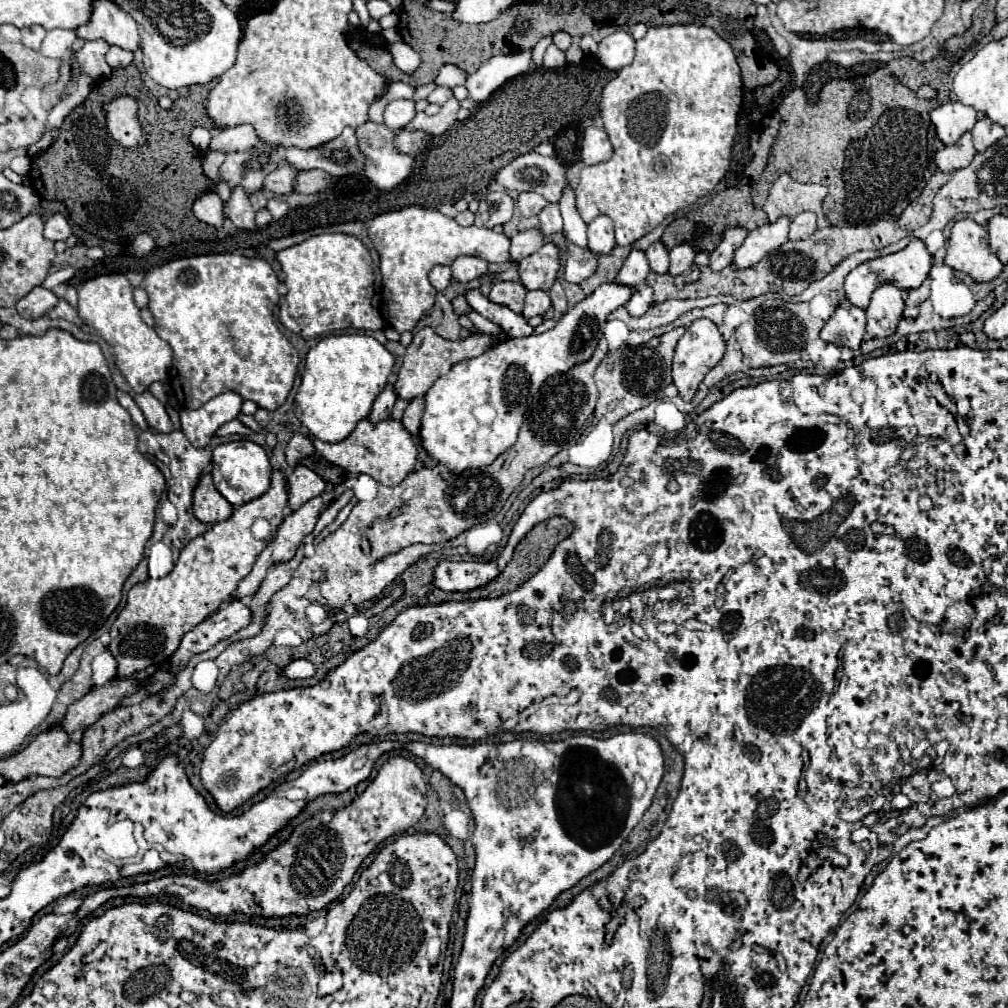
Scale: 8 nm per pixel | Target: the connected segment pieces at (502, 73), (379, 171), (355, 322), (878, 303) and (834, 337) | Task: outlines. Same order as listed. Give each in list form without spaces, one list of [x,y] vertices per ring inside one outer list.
[[[531,49],[511,53],[511,55],[495,55],[487,63],[483,63],[473,75],[469,75],[467,89],[473,101],[483,103],[495,93],[505,81],[525,73],[531,65]]]
[[[367,121],[357,127],[357,139],[365,153],[365,177],[381,191],[393,191],[407,183],[413,171],[413,157],[393,149],[393,131],[387,125]]]
[[[319,235],[299,245],[283,249],[277,259],[285,273],[287,307],[279,321],[303,339],[315,339],[343,329],[383,329],[385,321],[371,305],[373,297],[373,261],[367,247],[353,235]]]
[[[881,285],[873,291],[867,311],[867,333],[883,339],[891,337],[903,317],[903,293],[895,285]]]
[[[839,305],[833,317],[821,329],[821,339],[839,347],[859,349],[865,335],[865,311],[859,307]]]

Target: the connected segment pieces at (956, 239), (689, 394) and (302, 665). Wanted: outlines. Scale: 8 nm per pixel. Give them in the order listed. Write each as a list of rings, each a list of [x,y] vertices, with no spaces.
[[[969,219],[955,221],[949,237],[945,265],[955,271],[963,271],[977,283],[993,281],[1003,271],[1003,263],[989,249],[987,229]]]
[[[697,319],[687,327],[685,335],[679,339],[675,347],[675,357],[673,357],[673,383],[685,401],[693,399],[703,377],[723,359],[723,355],[725,355],[725,339],[713,321]]]
[[[295,659],[285,667],[285,675],[289,679],[307,679],[315,675],[315,665],[307,659]]]

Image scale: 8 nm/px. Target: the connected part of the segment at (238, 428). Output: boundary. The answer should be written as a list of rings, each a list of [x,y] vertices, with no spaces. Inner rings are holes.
[[[233,419],[233,421],[225,423],[225,425],[217,431],[217,435],[231,435],[231,433],[239,433],[239,435],[253,435],[253,431],[251,431],[249,427],[245,427],[239,419]]]

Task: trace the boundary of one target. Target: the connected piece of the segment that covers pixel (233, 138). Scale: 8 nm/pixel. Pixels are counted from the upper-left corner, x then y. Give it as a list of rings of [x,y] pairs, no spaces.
[[[237,125],[231,129],[215,131],[209,149],[221,153],[235,153],[235,151],[249,151],[259,143],[255,129],[251,125]]]

